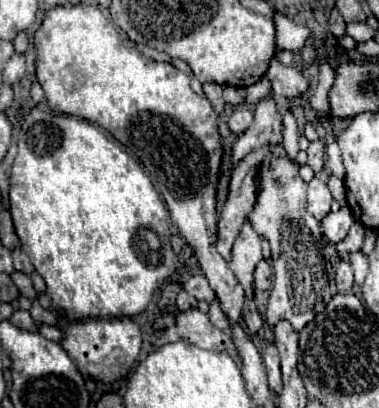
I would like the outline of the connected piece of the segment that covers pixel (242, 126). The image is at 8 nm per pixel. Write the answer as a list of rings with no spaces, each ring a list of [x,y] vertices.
[[[238,107],[238,109],[230,115],[228,125],[230,125],[232,133],[240,135],[240,133],[244,133],[244,131],[250,127],[252,119],[254,119],[254,113],[252,113],[250,109],[246,109],[246,107]]]

